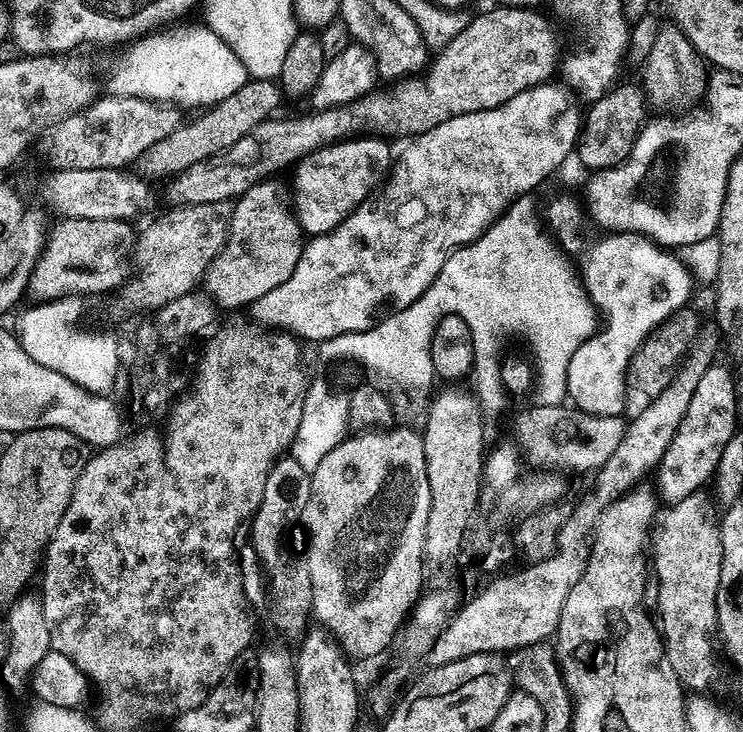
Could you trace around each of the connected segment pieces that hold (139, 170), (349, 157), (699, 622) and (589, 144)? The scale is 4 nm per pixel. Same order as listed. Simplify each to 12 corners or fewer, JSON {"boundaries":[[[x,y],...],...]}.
{"boundaries":[[[250,78],[193,124],[142,150],[141,180],[167,181],[269,119],[284,95]],[[362,136],[291,169],[296,221],[334,230],[383,185],[387,139]],[[703,491],[650,536],[658,627],[688,690],[716,676],[718,512]],[[617,83],[591,101],[575,155],[588,170],[627,160],[646,92]]]}

